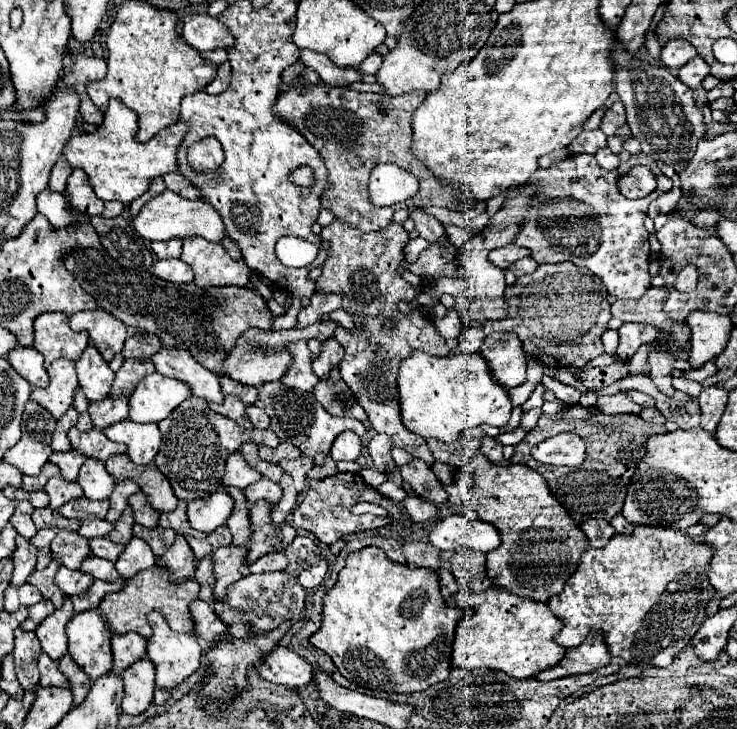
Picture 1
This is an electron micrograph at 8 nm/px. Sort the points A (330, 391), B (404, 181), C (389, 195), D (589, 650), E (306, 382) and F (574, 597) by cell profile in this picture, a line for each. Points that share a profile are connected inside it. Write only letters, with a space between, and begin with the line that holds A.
A
B C
D
E
F

